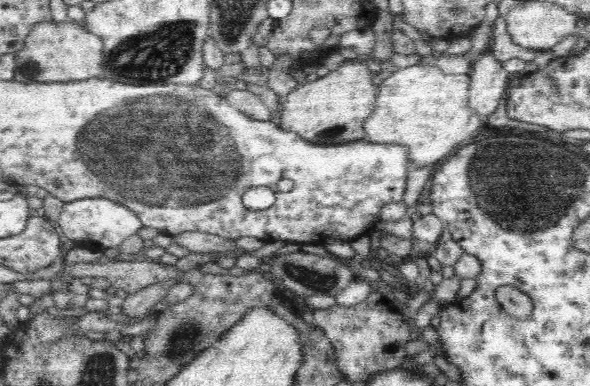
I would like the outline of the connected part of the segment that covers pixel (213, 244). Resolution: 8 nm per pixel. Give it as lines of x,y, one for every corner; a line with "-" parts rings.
183,232
172,237
173,242
193,253
224,253
239,249
232,240
205,232

